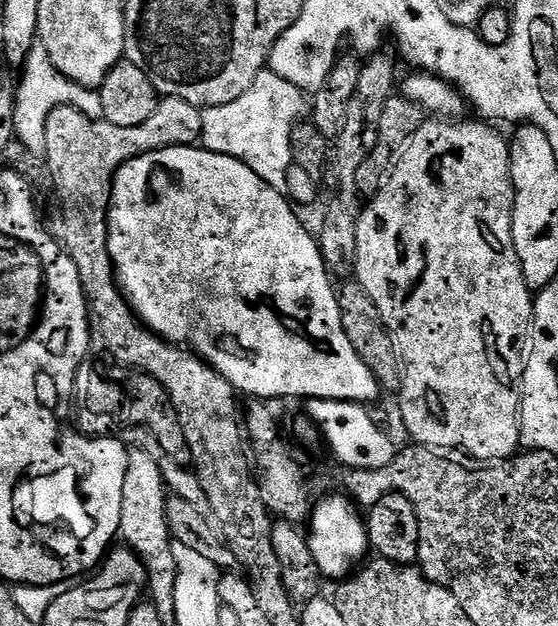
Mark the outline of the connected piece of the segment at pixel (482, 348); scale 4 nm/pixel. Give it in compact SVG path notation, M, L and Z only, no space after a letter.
M426 119L423 120L420 131L416 131L416 135L412 135L412 139L408 143L408 147L398 159L398 164L394 166L392 172L385 178L382 190L376 196L369 198L368 204L363 208L362 218L360 219L360 227L356 231L356 274L357 284L364 287L364 291L368 291L368 295L372 299L372 303L376 303L376 307L380 311L382 321L386 324L387 329L392 331L394 343L397 346L401 363L404 366L402 374L402 387L400 396L402 396L402 421L406 424L406 429L410 432L409 440L419 445L428 445L435 451L454 451L450 449L463 449L467 453L467 458L473 459L478 463L493 463L496 461L506 461L509 457L515 456L519 452L522 445L522 376L526 370L526 362L528 360L528 346L532 341L532 326L534 323L534 297L532 291L526 286L524 279L524 271L518 262L516 255L516 247L512 239L512 219L514 218L514 184L512 183L512 167L510 166L510 143L504 136L501 137L497 133L493 124L487 123L482 119Z

